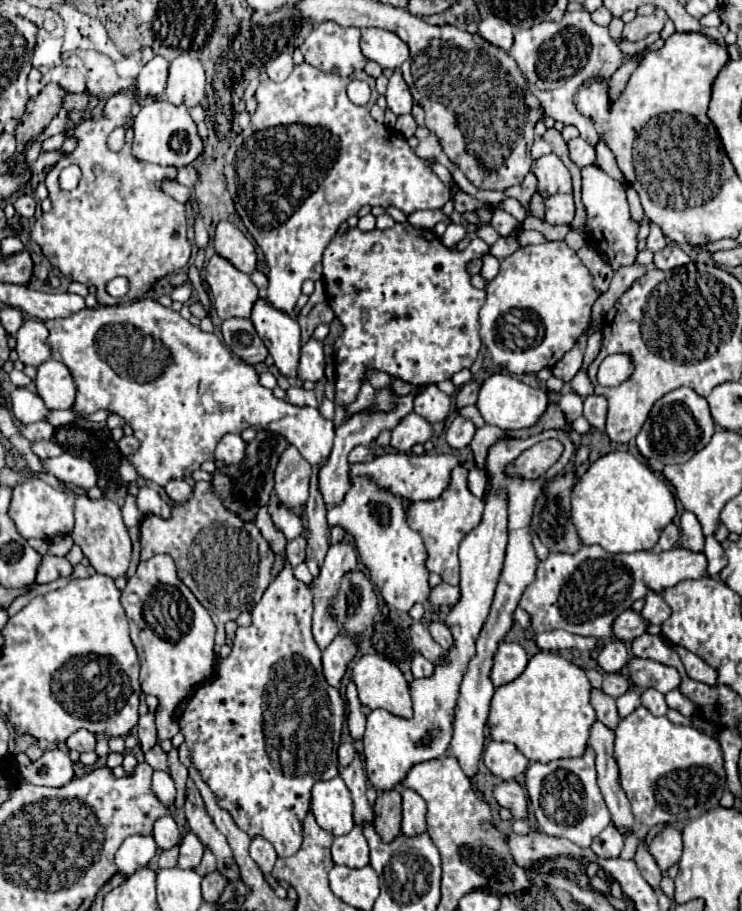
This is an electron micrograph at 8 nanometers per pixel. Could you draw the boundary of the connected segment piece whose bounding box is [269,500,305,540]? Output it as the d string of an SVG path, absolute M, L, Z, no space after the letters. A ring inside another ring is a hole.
M271 500L269 514L271 514L275 526L283 530L287 540L293 540L297 536L305 536L305 528L303 528L301 518L297 514L293 514L289 508L279 508L279 504L275 500Z

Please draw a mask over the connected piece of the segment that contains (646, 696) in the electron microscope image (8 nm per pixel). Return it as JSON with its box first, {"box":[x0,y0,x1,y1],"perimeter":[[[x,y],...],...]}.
{"box":[641,688,669,716],"perimeter":[[[649,688],[649,690],[645,690],[645,692],[641,694],[641,704],[643,704],[653,716],[663,716],[663,714],[669,710],[669,706],[665,704],[665,696],[663,696],[661,692],[653,690],[653,688]]]}

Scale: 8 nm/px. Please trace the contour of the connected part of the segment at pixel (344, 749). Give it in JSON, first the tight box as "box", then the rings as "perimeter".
{"box":[339,742,355,768],"perimeter":[[[351,742],[339,746],[339,764],[341,764],[343,768],[353,762],[353,756],[355,756],[355,746],[353,746]]]}

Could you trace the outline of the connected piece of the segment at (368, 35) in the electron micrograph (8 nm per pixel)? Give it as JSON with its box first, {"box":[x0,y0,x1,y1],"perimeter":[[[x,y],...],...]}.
{"box":[361,28,409,68],"perimeter":[[[367,28],[361,36],[363,54],[383,68],[399,68],[409,58],[409,46],[389,30]]]}

